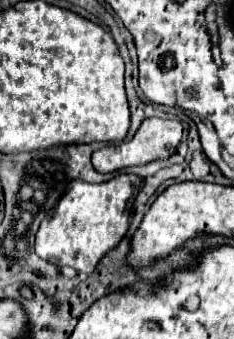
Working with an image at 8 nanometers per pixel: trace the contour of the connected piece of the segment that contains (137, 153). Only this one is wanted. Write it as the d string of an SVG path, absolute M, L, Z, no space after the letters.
M146 118L130 142L122 142L118 146L104 146L104 148L96 150L92 154L92 164L98 172L114 172L114 170L128 168L128 166L140 166L140 164L148 164L152 160L170 158L176 152L180 138L182 138L182 124L178 120Z

